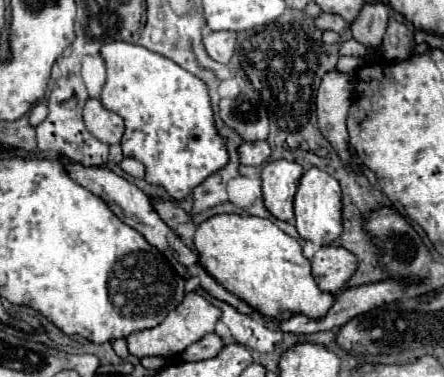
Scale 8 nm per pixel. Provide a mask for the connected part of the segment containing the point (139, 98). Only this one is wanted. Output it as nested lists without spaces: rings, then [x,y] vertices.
[[[108,42],[100,48],[100,54],[106,62],[106,72],[108,72],[104,90],[100,94],[100,102],[108,110],[124,118],[126,122],[126,132],[122,136],[124,156],[136,158],[146,166],[146,180],[150,184],[164,186],[172,198],[182,200],[206,176],[226,166],[228,152],[224,148],[224,140],[216,134],[208,90],[202,80],[188,74],[184,68],[180,68],[172,60],[156,52],[150,52],[148,48],[142,48],[138,44]]]

